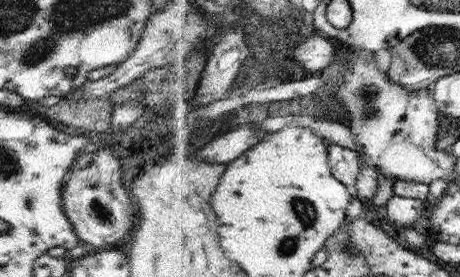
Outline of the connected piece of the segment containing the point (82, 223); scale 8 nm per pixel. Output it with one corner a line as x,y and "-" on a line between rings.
110,148
100,149
84,169
73,169
62,191
63,209
80,242
92,251
105,249
128,234
133,226
133,199
122,180
122,165

